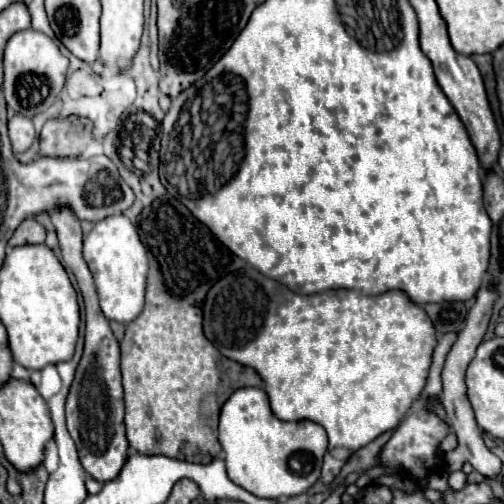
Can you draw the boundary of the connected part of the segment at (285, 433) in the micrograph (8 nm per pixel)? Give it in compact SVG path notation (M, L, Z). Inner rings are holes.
M238 388L222 406L220 414L220 444L226 454L226 470L228 478L248 490L258 498L290 498L296 494L306 492L318 478L322 468L322 458L326 454L328 438L326 430L310 420L300 422L282 422L272 414L268 394L262 388Z

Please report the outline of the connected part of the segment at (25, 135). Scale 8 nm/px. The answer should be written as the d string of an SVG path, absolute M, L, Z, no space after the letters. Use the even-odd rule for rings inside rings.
M14 114L8 120L8 130L10 130L10 138L12 138L12 150L14 154L24 152L30 148L30 144L36 138L36 130L30 118L24 118L22 114Z

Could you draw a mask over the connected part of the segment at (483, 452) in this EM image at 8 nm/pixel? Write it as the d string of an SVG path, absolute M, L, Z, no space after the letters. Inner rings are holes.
M480 290L476 294L476 304L472 306L470 314L468 314L468 320L466 320L466 326L464 330L458 334L458 340L456 344L452 346L448 358L446 358L446 364L444 364L444 370L442 370L442 382L444 382L444 390L442 390L442 406L446 410L446 416L448 416L448 422L452 424L452 430L456 432L458 436L458 448L448 452L446 454L446 470L448 472L454 472L454 470L460 470L464 462L470 462L474 466L476 472L480 472L482 476L486 476L488 480L496 480L500 476L500 458L496 454L492 454L484 440L482 440L482 432L478 428L478 422L474 418L474 410L468 402L468 396L466 396L466 382L464 382L464 374L466 374L466 368L468 364L472 362L474 354L476 354L476 348L480 346L484 334L486 334L486 328L488 328L488 320L490 320L490 314L492 314L492 306L496 302L496 294L492 290Z

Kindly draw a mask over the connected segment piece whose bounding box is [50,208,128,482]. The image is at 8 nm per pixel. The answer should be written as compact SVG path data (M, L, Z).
M58 208L50 212L50 218L56 226L62 258L68 264L68 268L74 272L78 288L84 298L86 306L86 344L82 360L76 368L76 378L70 386L70 394L66 400L66 420L68 420L68 432L72 440L76 442L80 464L84 470L100 480L108 482L118 476L126 462L126 430L124 430L124 398L122 398L122 382L120 382L120 348L118 340L110 330L108 320L104 318L100 306L98 306L98 294L92 280L92 274L82 258L82 230L78 218L68 208Z

